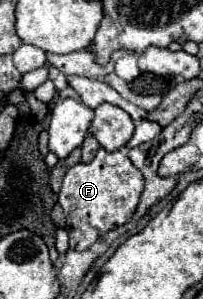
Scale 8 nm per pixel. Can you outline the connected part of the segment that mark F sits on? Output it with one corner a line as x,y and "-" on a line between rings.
99,148
97,156
89,164
77,164
69,168
59,194
59,204
67,218
65,230
71,238
69,248
77,252
87,250
93,242
99,240
99,236
129,222
139,204
143,184
143,174
133,166
123,150
107,152

